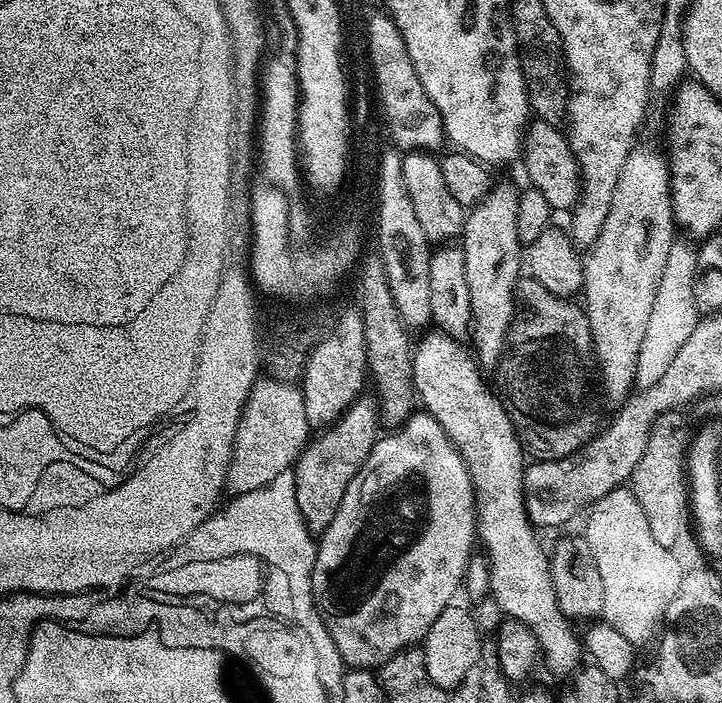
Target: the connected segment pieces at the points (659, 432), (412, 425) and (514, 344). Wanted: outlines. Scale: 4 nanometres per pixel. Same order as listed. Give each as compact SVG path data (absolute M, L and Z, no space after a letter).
M683 411L666 412L659 416L648 432L646 452L638 462L630 479L634 498L650 522L654 538L678 562L684 572L702 570L706 567L706 557L696 541L689 493L686 491L686 445L690 440L690 430L684 425Z
M423 410L413 411L412 415L403 424L393 427L392 432L381 435L372 447L372 452L366 458L366 462L358 470L358 474L350 482L346 494L342 498L342 506L338 506L338 514L334 514L334 522L325 528L318 540L316 549L316 561L312 571L312 591L324 623L328 626L330 638L334 638L334 646L338 654L344 660L348 668L379 669L394 654L403 652L413 646L419 645L434 618L442 614L453 603L456 591L461 591L464 583L464 572L468 568L468 559L474 554L474 548L478 540L478 505L476 492L472 489L472 475L468 473L466 462L462 454L454 446L454 442L438 426L438 422L428 412Z
M522 278L516 283L516 309L512 325L504 343L504 352L494 375L500 383L502 397L512 425L516 428L521 444L529 457L539 460L564 459L574 455L595 439L601 431L600 400L598 391L598 365L596 351L592 345L590 322L579 303L563 296L550 294L542 282Z

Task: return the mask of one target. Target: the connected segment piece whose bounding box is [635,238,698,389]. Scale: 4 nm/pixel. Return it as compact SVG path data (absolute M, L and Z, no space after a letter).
M673 239L670 255L666 257L666 270L662 270L662 282L658 282L658 294L654 294L650 322L646 325L646 338L642 338L642 350L638 350L635 382L637 389L654 386L654 382L658 382L662 374L666 374L666 366L674 362L674 354L682 350L686 338L690 338L698 319L698 309L694 298L697 249L691 248L687 244L689 241L684 240Z

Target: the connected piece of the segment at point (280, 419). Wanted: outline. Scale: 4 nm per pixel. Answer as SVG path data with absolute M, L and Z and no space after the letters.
M256 381L244 404L231 465L224 483L225 493L232 498L252 493L289 471L307 444L312 429L306 418L306 404L301 387L292 382Z

